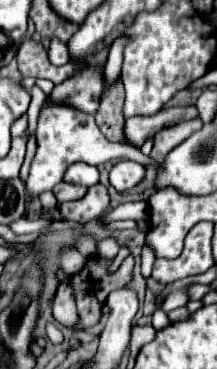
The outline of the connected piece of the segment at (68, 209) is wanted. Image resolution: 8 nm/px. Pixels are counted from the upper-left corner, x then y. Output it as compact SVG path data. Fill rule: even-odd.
M95 184L87 190L83 198L63 202L59 206L61 206L61 212L65 214L65 220L89 222L89 220L97 220L105 212L105 208L109 206L109 194L105 186Z

